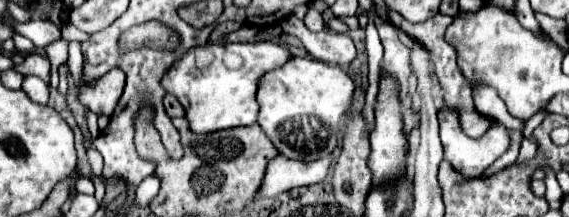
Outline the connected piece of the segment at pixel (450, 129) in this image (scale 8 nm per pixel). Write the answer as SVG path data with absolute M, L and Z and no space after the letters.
M443 108L439 110L439 124L441 124L441 144L443 144L443 150L445 150L445 160L449 160L455 170L463 172L467 178L475 178L475 176L481 176L497 158L501 158L509 146L511 146L511 138L509 138L509 132L503 124L499 124L495 118L487 116L491 120L491 128L479 136L479 140L471 140L471 136L467 136L463 132L463 128L459 128L459 112L449 112L449 108Z

